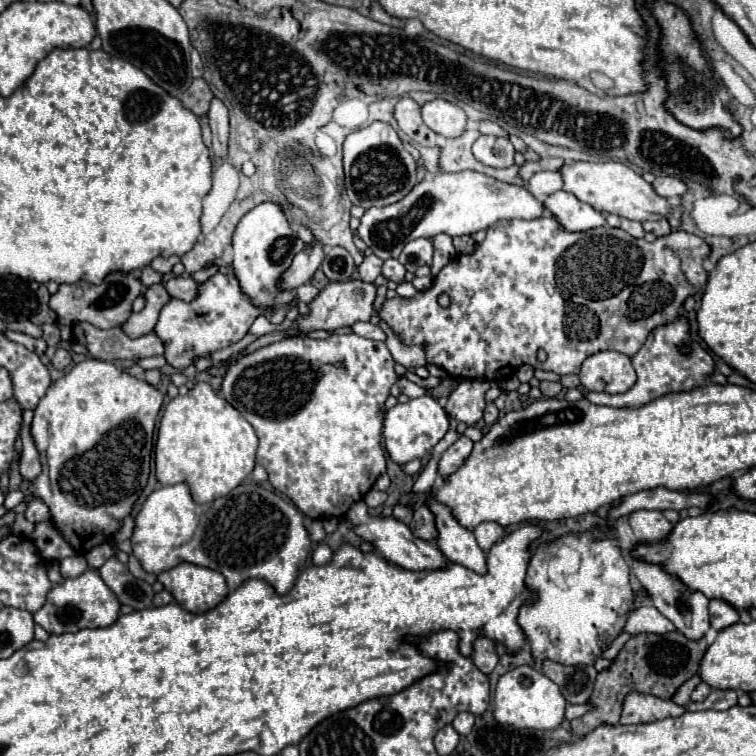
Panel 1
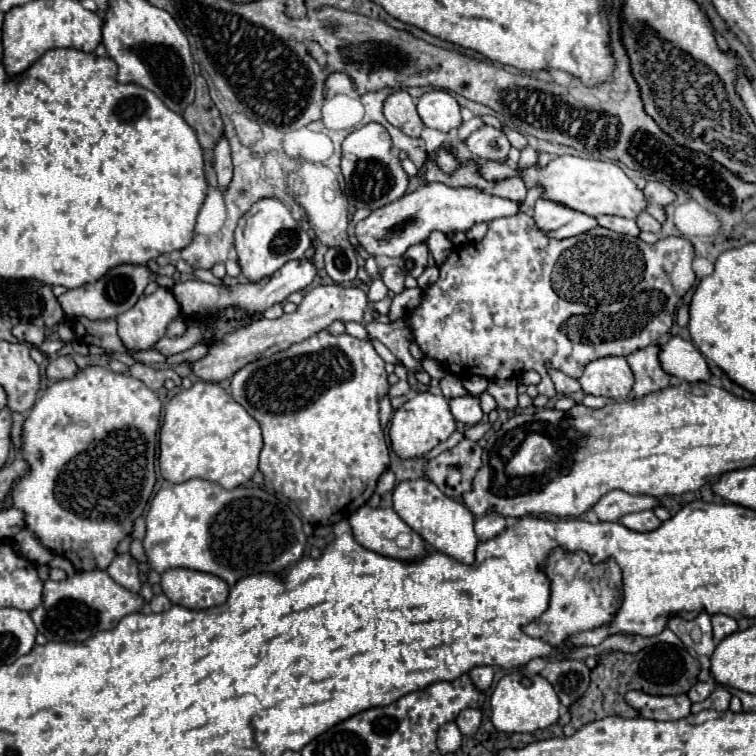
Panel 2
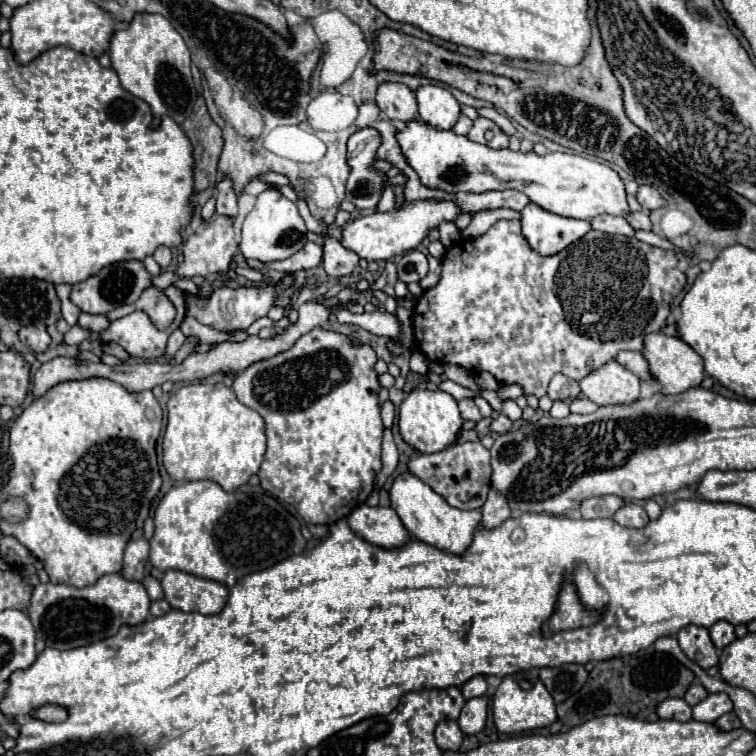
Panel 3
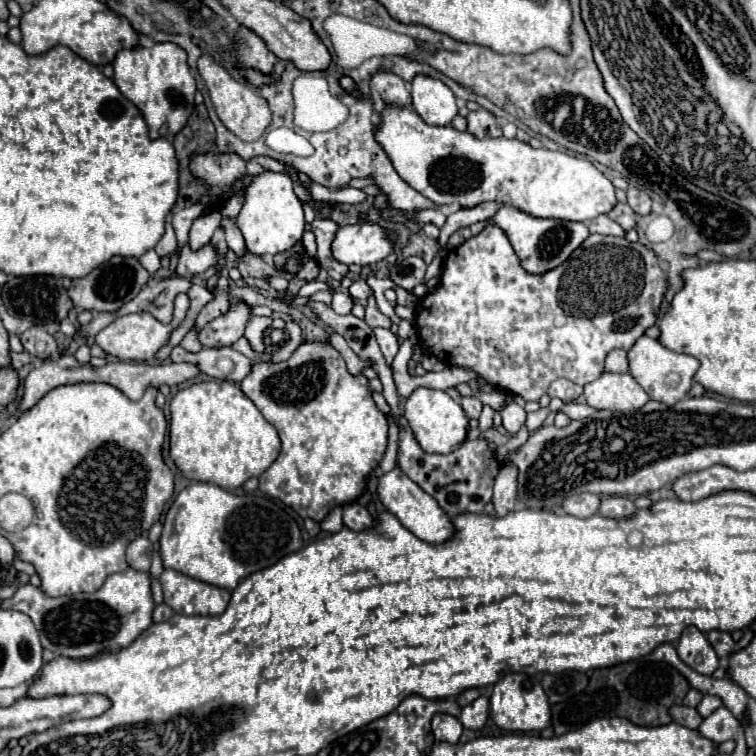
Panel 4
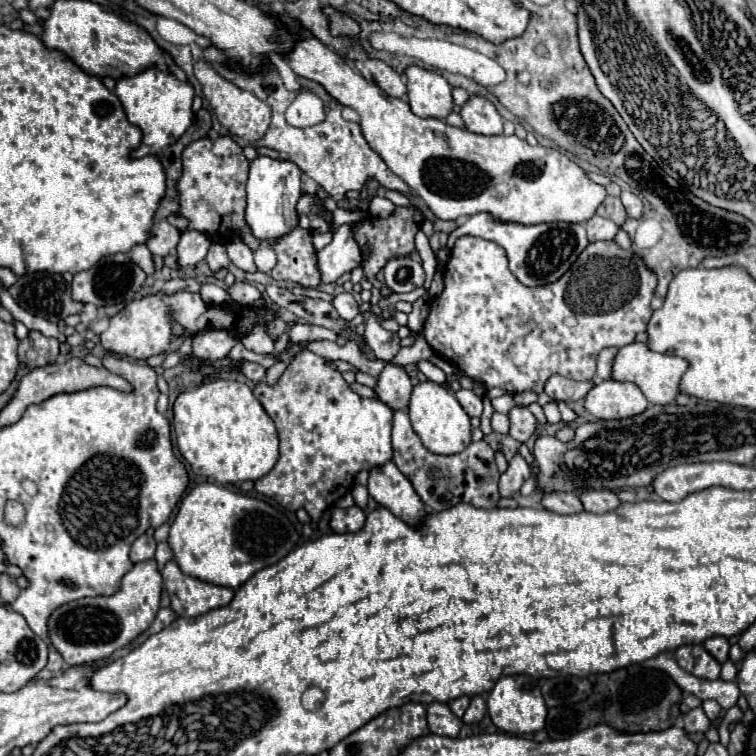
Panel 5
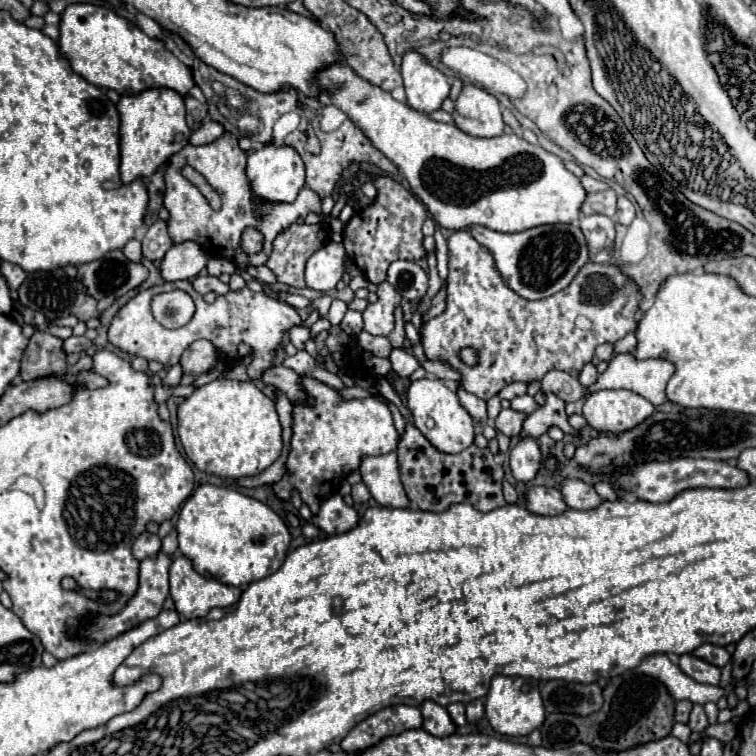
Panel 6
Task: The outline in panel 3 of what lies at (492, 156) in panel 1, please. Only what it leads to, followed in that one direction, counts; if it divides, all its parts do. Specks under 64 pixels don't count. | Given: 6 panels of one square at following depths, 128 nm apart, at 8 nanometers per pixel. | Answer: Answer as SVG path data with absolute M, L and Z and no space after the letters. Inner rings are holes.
M480 116L478 120L474 120L474 126L472 126L472 130L468 132L468 138L470 138L472 142L484 144L484 146L494 148L494 150L498 150L498 148L508 148L508 136L506 136L492 120L482 118L482 116Z

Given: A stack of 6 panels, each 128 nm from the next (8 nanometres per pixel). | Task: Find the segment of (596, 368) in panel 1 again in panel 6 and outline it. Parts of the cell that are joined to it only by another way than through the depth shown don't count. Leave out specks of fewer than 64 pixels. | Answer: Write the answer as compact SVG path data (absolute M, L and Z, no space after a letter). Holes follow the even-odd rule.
M598 390L584 402L584 418L598 432L618 434L644 422L654 406L632 390Z

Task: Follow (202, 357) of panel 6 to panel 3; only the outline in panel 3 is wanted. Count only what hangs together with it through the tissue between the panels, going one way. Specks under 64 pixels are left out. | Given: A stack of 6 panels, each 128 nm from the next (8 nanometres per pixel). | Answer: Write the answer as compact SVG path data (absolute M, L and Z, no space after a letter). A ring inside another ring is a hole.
M286 274L282 280L278 282L264 282L264 286L256 288L256 286L240 286L240 288L214 288L212 294L206 298L202 292L194 294L184 294L186 296L186 314L196 318L198 322L206 324L206 326L214 326L218 330L246 330L254 320L258 320L260 316L266 316L268 310L274 306L276 298L280 296L280 292L284 292L286 288L290 288L296 282L294 274Z

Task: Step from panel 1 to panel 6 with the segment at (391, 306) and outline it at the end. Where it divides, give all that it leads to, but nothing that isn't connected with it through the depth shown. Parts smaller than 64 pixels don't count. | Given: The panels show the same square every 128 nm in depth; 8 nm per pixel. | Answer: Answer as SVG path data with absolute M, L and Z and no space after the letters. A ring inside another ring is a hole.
M468 230L454 232L448 238L448 248L450 258L446 278L446 310L420 328L420 340L428 358L448 362L452 368L456 368L462 374L462 388L482 400L496 396L510 382L530 384L534 380L542 380L550 370L562 370L578 378L584 364L592 360L596 346L604 342L614 344L628 332L636 330L636 312L642 302L642 292L636 288L636 282L624 276L616 264L596 264L588 260L588 264L580 268L576 280L572 280L564 292L544 300L524 300L522 296L516 296L516 292L512 292L504 280L500 280L500 272L496 272L492 254L488 248L476 242ZM466 346L478 352L478 362L474 366L468 366L460 360L460 350Z

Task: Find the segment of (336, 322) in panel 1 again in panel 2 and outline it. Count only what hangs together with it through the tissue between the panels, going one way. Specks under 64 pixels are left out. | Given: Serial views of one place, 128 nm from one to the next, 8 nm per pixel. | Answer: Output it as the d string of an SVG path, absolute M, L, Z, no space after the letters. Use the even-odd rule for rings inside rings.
M338 284L316 286L304 296L304 300L296 312L284 314L276 320L260 318L260 320L240 328L234 334L226 334L222 342L210 346L210 352L206 358L192 364L192 370L200 380L206 380L206 382L220 382L220 380L232 378L234 372L240 370L242 366L246 366L258 358L272 356L274 352L280 352L296 342L302 342L302 340L314 336L316 332L326 330L336 320L344 322L344 324L346 322L362 322L366 308L368 308L368 298L362 288L356 288L356 286L344 288Z

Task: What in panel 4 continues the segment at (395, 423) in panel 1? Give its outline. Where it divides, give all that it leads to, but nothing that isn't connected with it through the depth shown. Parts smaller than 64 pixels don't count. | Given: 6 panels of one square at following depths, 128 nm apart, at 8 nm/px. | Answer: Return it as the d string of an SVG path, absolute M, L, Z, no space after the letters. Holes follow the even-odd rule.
M416 388L406 400L402 416L408 420L408 426L414 432L414 438L420 444L420 448L428 454L454 452L466 440L468 416L464 414L462 406L456 400L452 400L444 390Z

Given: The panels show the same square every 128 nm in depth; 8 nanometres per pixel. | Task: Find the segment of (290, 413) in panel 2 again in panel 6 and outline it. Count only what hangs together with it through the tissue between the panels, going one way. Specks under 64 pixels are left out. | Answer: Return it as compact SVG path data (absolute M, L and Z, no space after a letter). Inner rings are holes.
M296 326L296 328L290 328L290 342L298 348L298 350L304 350L304 344L306 344L306 340L308 340L308 334L306 334L306 328L300 328L300 326ZM300 376L302 388L306 392L306 398L314 400L314 404L300 404L292 402L292 438L290 438L290 452L286 460L286 472L280 482L272 484L272 492L280 500L290 500L292 490L298 490L304 504L310 508L312 514L318 512L320 504L328 498L338 494L340 488L340 472L354 472L364 456L378 456L378 454L388 454L398 446L398 432L392 422L390 408L376 400L376 398L354 398L354 400L344 400L334 388L328 384L312 378L312 376Z

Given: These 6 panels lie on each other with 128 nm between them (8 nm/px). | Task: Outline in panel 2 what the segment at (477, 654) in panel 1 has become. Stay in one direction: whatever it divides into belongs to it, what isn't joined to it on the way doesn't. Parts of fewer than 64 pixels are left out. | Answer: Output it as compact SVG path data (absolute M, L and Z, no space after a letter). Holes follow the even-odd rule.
M476 666L470 672L472 682L476 684L478 690L488 690L492 684L492 676L494 676L494 668L492 666Z

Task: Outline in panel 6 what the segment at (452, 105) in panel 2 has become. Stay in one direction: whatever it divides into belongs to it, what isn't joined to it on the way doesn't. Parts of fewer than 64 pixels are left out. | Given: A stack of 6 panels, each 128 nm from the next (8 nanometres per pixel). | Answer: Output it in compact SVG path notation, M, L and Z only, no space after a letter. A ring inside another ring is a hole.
M406 52L402 60L402 78L408 104L418 112L434 112L450 94L448 78L432 68L420 54Z

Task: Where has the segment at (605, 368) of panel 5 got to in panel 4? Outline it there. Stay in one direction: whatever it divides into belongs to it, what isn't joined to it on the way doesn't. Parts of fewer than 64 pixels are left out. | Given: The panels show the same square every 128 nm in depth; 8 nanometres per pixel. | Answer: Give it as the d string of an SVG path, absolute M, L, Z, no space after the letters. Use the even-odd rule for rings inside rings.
M612 350L606 356L606 370L610 370L610 372L628 372L626 350Z

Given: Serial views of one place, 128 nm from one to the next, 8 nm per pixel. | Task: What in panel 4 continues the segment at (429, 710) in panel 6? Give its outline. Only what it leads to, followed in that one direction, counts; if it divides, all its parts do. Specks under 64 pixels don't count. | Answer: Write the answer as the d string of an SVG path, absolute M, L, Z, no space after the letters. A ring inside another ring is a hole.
M436 714L432 718L432 732L436 742L450 742L456 744L460 740L462 734L462 724L458 722L458 718L448 716L448 714Z

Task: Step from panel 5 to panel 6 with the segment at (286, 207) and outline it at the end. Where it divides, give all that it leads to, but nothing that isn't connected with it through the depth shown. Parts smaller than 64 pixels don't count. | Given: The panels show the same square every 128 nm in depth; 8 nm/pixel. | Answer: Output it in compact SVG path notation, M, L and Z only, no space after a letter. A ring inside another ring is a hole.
M268 144L262 150L256 150L248 156L246 176L248 176L254 200L258 200L258 202L294 202L298 192L304 186L304 164L294 148Z

